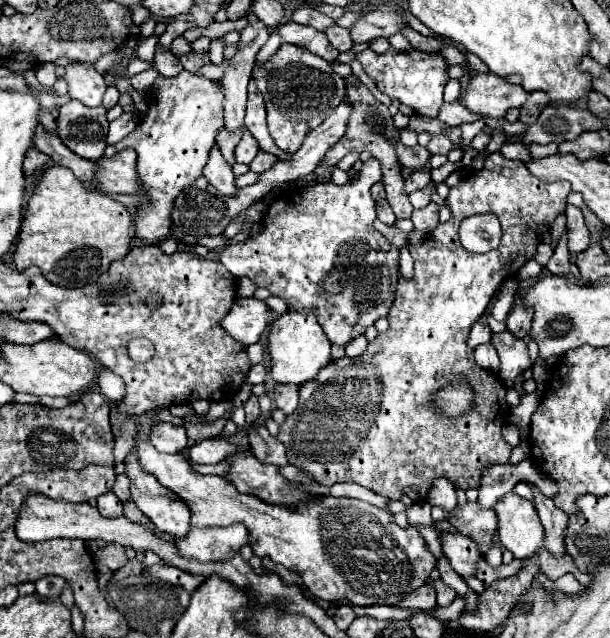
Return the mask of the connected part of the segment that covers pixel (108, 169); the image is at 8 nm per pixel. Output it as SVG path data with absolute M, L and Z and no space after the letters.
M129 150L117 152L113 158L99 158L97 162L97 174L93 180L93 186L101 194L137 194L139 192L139 180L135 176L135 154Z

